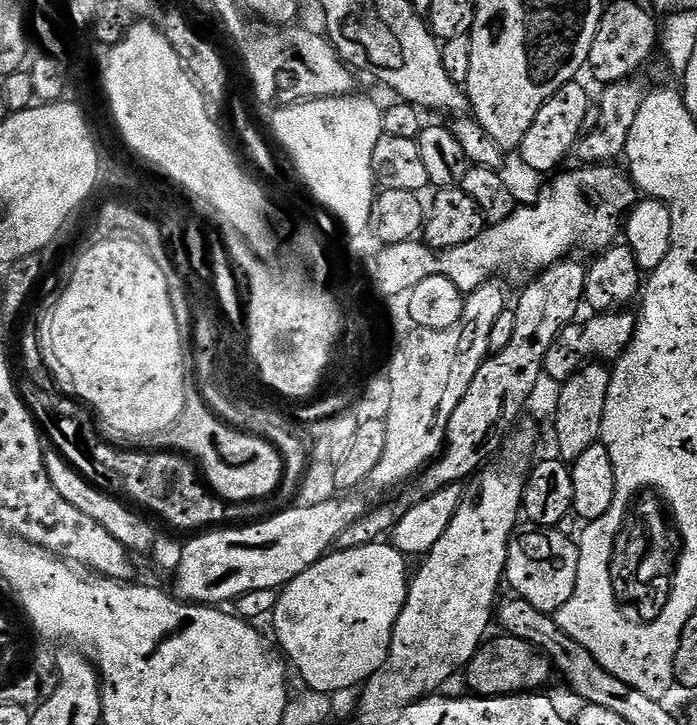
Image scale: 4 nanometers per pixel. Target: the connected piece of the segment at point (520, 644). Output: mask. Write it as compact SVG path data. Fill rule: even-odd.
M500 634L497 640L489 639L481 644L472 659L466 665L468 684L477 696L515 696L521 692L543 689L543 684L551 676L554 669L551 660L536 647L522 638L514 638Z

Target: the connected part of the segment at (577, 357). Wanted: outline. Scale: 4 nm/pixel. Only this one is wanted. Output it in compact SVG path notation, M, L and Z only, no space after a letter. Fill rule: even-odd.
M617 310L603 314L589 315L585 324L573 322L568 324L554 338L550 350L544 359L544 376L547 379L563 382L571 378L585 364L592 362L615 362L628 349L632 335L636 333L636 316L628 310Z

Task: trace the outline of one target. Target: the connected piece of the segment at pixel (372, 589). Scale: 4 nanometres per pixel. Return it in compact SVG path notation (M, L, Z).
M377 542L368 545L358 546L356 549L346 549L344 551L333 551L331 554L322 557L314 566L310 566L302 574L298 574L288 584L285 584L280 597L276 603L270 617L270 623L276 627L276 636L280 639L279 647L283 655L290 661L291 667L300 671L300 676L305 680L307 687L313 693L331 694L330 692L344 692L347 688L363 685L364 681L371 678L386 662L388 657L388 647L392 641L392 631L396 625L396 620L400 616L400 611L404 608L404 603L408 597L408 586L410 583L410 568L408 572L409 561L404 553L393 548L391 543Z

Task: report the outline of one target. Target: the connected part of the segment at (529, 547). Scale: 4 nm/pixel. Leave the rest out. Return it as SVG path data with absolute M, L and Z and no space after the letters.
M525 527L513 532L508 540L506 554L506 584L513 588L519 599L530 602L539 612L555 614L570 594L578 578L578 547L556 528Z

